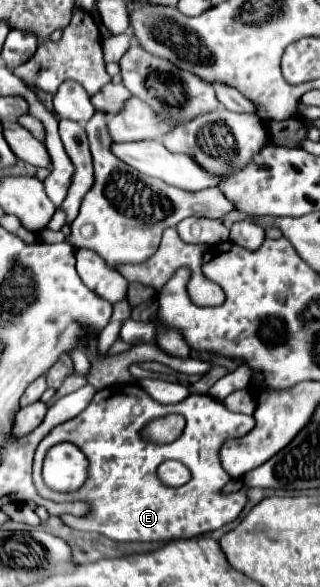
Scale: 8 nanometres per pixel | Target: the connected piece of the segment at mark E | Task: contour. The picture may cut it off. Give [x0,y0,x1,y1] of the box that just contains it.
[32,384,254,542]

